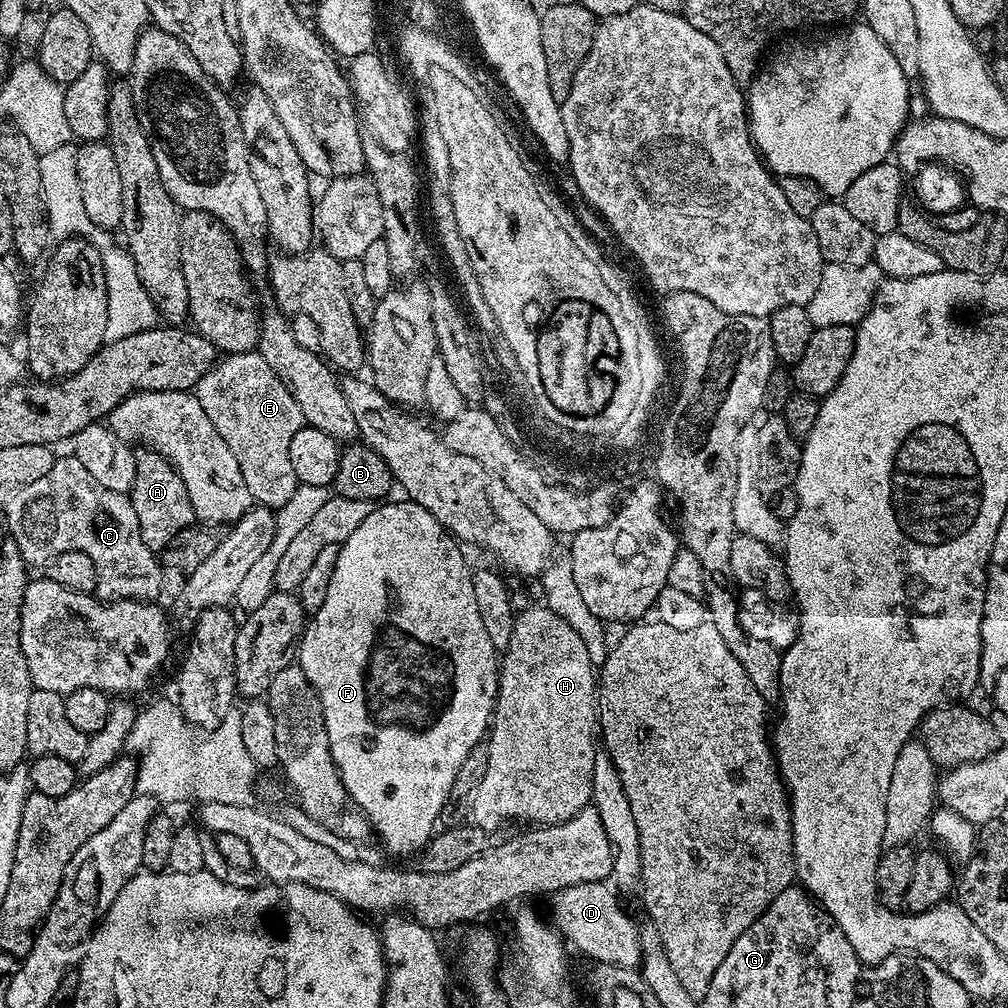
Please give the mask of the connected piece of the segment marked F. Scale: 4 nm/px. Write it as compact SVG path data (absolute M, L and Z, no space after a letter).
M400 498L397 504L388 503L373 507L366 522L362 522L362 526L358 526L358 530L354 530L354 534L350 534L350 538L346 538L346 542L340 545L338 566L334 566L334 578L330 578L326 602L322 602L322 610L311 613L304 635L298 641L298 663L320 699L326 734L330 738L332 762L340 771L340 777L346 790L352 795L352 801L364 812L371 831L380 835L380 840L390 855L408 856L411 852L412 855L419 853L424 843L433 836L437 827L435 824L441 819L444 804L448 801L450 786L454 786L454 778L458 775L462 762L466 762L466 754L481 747L485 739L492 709L496 706L498 649L486 635L486 626L482 626L482 618L474 599L472 572L460 553L461 545L452 533L443 528L438 518L430 514L430 510L418 506L413 500Z

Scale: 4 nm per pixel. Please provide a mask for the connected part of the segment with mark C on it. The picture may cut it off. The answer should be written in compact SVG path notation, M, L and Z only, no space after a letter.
M73 454L57 457L49 473L13 491L2 512L8 515L9 537L29 567L44 568L60 554L82 552L94 564L99 599L152 602L160 598L164 568L142 541L131 497L101 486Z

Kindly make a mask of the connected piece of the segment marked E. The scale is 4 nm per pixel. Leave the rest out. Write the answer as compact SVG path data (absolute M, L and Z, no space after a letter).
M258 350L227 353L196 383L194 394L215 430L233 451L234 458L238 459L239 470L253 501L261 507L273 510L284 506L299 485L297 475L291 467L290 443L298 430L305 427L305 422L298 402L295 402L285 384L274 374L270 364L262 358Z

